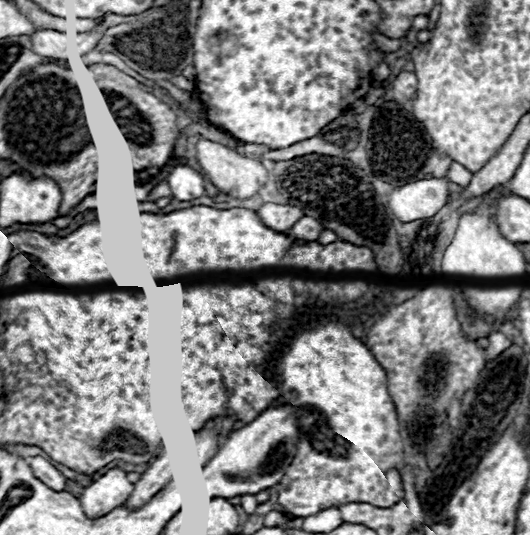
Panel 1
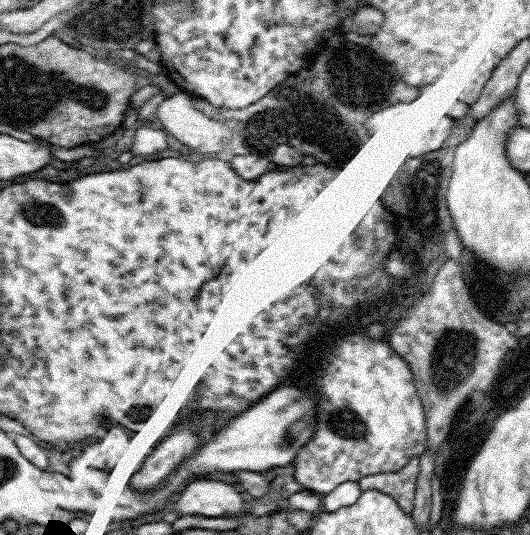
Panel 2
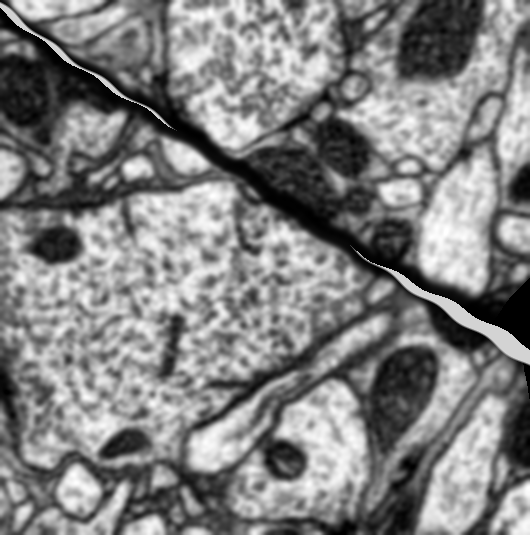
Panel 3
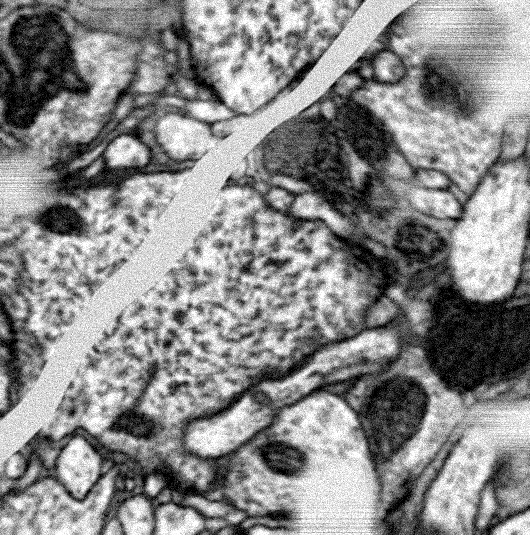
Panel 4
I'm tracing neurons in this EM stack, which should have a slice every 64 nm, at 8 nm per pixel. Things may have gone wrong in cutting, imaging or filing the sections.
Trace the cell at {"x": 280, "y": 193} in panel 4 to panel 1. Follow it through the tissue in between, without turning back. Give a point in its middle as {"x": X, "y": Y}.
{"x": 281, "y": 217}

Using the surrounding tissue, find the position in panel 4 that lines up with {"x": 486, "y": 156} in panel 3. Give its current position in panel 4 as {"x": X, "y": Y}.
{"x": 516, "y": 184}

